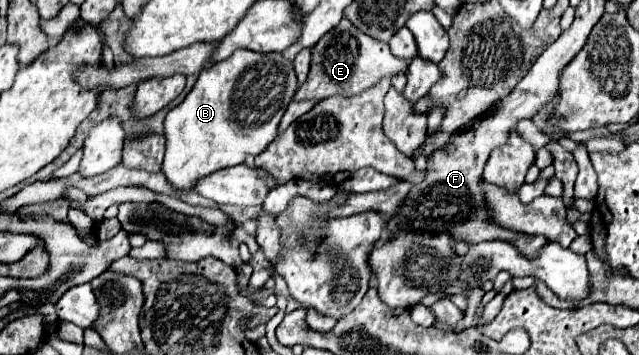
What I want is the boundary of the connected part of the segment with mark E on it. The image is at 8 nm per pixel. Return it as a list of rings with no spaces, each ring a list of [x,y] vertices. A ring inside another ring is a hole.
[[[346,17],[328,31],[318,45],[312,47],[312,61],[310,61],[310,73],[306,79],[306,87],[302,85],[300,91],[296,93],[296,101],[300,99],[326,99],[330,95],[344,95],[352,97],[362,93],[364,89],[372,87],[376,81],[382,77],[402,73],[408,69],[408,63],[404,59],[398,59],[390,53],[388,45],[382,41],[376,41],[356,29]]]

